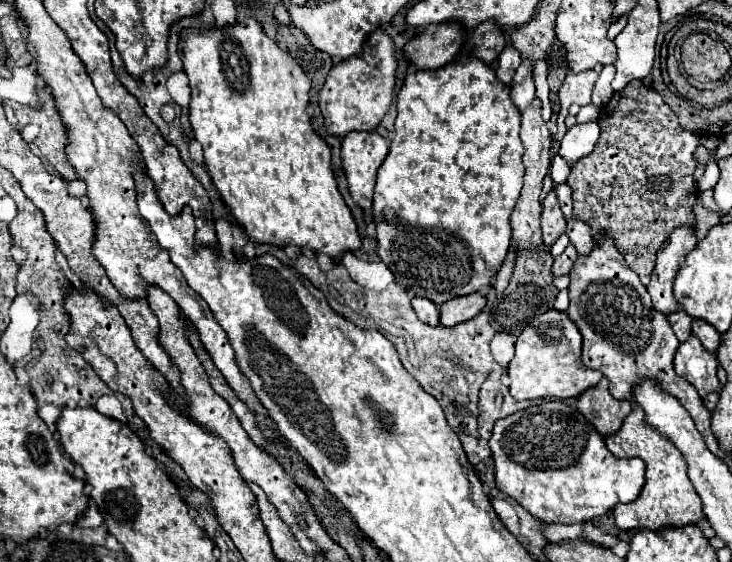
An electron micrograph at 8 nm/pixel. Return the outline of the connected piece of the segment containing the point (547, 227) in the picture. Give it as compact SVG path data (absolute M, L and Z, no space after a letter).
M550 190L544 200L540 220L542 220L542 226L540 226L542 228L542 242L546 248L550 248L558 240L558 236L566 232L566 220L562 216L562 210L560 210L554 190Z

